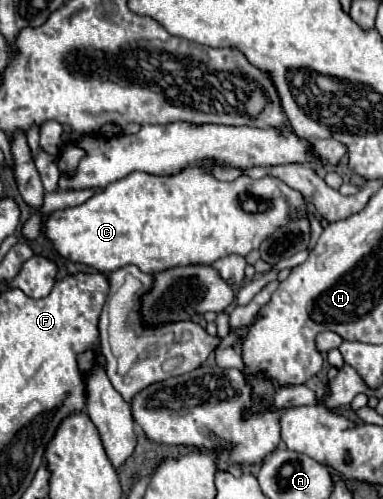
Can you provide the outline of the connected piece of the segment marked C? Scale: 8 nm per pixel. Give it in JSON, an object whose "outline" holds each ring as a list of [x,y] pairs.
{"outline":[[[185,168],[175,176],[133,172],[117,182],[111,182],[79,206],[53,212],[45,222],[45,238],[51,240],[55,250],[73,264],[85,264],[103,274],[111,274],[133,264],[141,272],[153,274],[173,266],[213,264],[229,254],[247,256],[293,216],[307,216],[305,200],[297,190],[273,176],[265,176],[261,180],[241,176],[235,182],[221,182],[203,168]]]}

